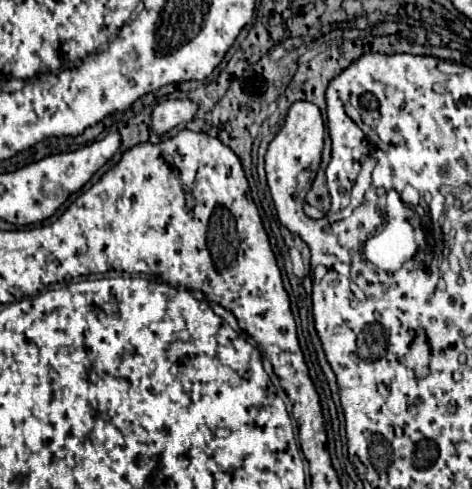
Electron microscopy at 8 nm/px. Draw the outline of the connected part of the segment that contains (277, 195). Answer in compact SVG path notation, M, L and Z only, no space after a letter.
M296 101L292 107L290 107L290 111L288 111L288 115L286 115L286 119L284 119L284 123L282 123L282 127L280 127L280 131L276 133L276 137L270 141L270 145L268 145L268 153L266 153L266 177L268 177L268 187L270 187L270 193L272 193L272 199L274 199L274 205L276 205L276 211L277 211L277 216L278 220L281 225L284 227L288 228L292 233L295 233L299 235L302 240L308 245L310 248L310 253L311 253L311 259L310 259L310 264L312 266L312 257L314 257L314 247L318 247L318 243L322 241L328 241L328 237L326 235L322 235L322 239L320 239L320 235L316 237L314 235L314 221L320 221L319 220L313 220L308 218L304 211L303 211L303 203L304 203L304 197L306 197L306 193L308 193L308 189L312 187L312 181L316 179L316 173L318 173L318 169L320 169L320 161L322 161L322 149L324 149L324 119L322 119L322 113L320 113L320 109L316 107L316 105L312 105L310 101Z

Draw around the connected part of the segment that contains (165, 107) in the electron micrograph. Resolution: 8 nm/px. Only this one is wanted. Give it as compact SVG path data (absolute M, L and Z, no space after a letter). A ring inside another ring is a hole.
M180 99L164 101L152 113L152 129L158 135L162 135L162 133L170 131L174 125L190 121L194 115L196 115L196 105L188 99L184 99L184 101L180 101Z

